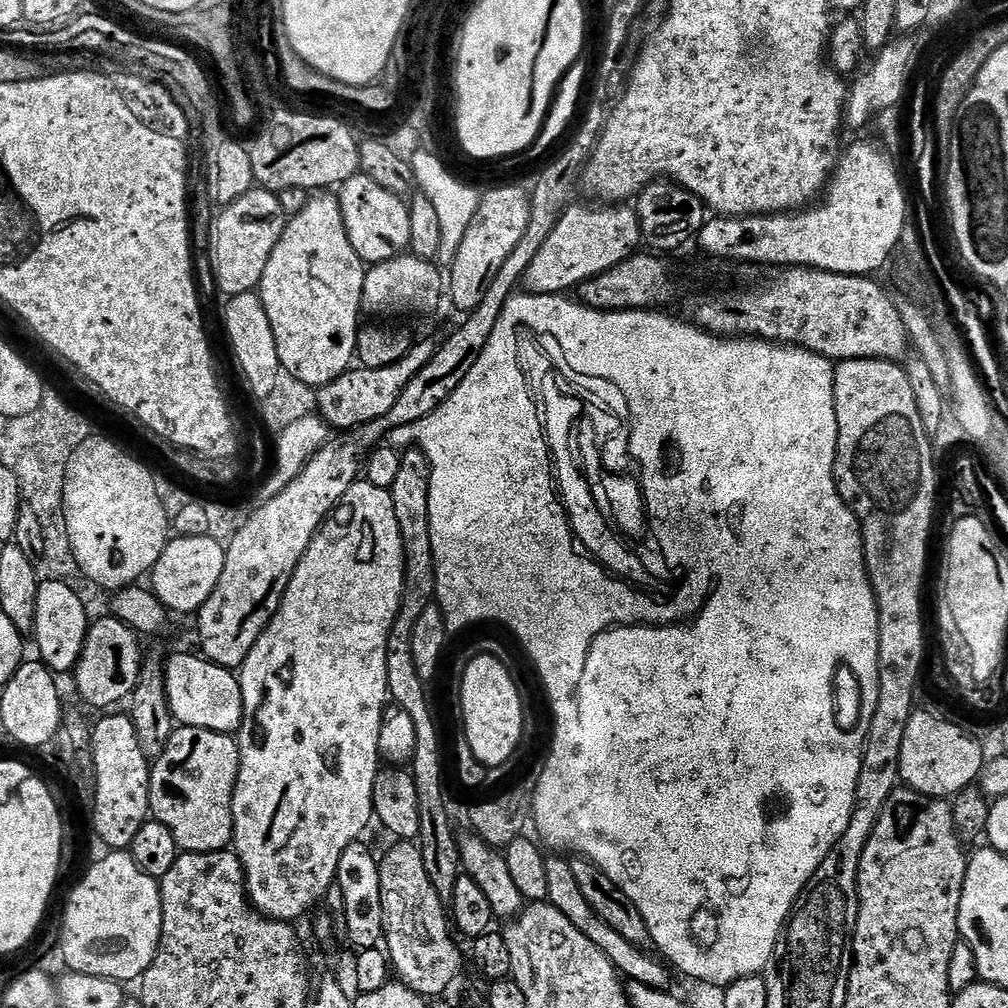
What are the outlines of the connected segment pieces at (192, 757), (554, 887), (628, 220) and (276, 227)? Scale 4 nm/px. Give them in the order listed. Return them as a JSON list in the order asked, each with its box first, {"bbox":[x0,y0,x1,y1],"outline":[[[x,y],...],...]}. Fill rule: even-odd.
[{"bbox":[148,728,240,852],"outline":[[[201,728],[175,729],[177,732],[163,741],[164,749],[160,752],[156,764],[151,765],[148,773],[148,808],[151,819],[162,826],[166,826],[174,838],[177,849],[185,852],[219,852],[230,840],[230,812],[229,804],[232,791],[236,785],[236,774],[240,769],[240,753],[238,744],[231,735],[214,730]]]},{"bbox":[543,858,670,992],"outline":[[[548,858],[543,861],[546,886],[548,887],[547,903],[557,908],[590,942],[594,942],[594,946],[615,966],[621,977],[634,982],[642,982],[642,986],[650,986],[659,992],[668,992],[670,986],[668,986],[667,972],[656,961],[642,953],[644,951],[637,945],[626,942],[620,934],[614,934],[614,930],[610,930],[604,922],[596,917],[594,910],[590,910],[590,906],[586,906],[586,898],[582,898],[577,877],[575,875],[572,877],[572,868],[564,861],[567,859],[556,859],[560,860]]]},{"bbox":[522,204,641,296],"outline":[[[575,204],[564,209],[556,225],[550,230],[550,236],[546,238],[546,242],[542,242],[542,248],[538,250],[538,254],[534,254],[534,262],[526,266],[526,274],[522,281],[525,293],[534,296],[555,296],[567,293],[569,291],[567,288],[579,289],[585,281],[600,276],[621,264],[622,261],[629,259],[637,251],[636,246],[641,245],[640,223],[631,207],[592,206],[596,208],[586,208]]]},{"bbox":[206,186,286,298],"outline":[[[253,186],[246,194],[239,196],[232,204],[223,205],[208,232],[208,255],[206,260],[212,266],[212,276],[215,280],[215,291],[221,292],[224,298],[241,296],[252,292],[259,285],[260,278],[264,273],[266,262],[278,242],[278,238],[284,232],[286,215],[280,205],[281,197],[267,188]]]}]

